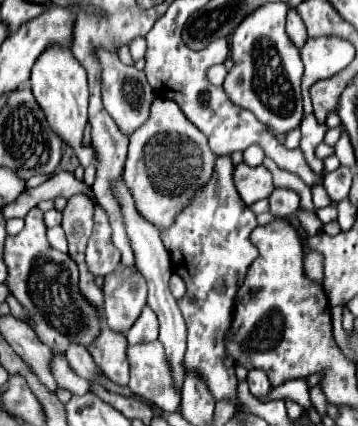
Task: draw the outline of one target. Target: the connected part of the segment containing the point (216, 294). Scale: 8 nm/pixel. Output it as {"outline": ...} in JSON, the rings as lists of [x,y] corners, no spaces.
{"outline":[[[218,156],[212,178],[176,216],[172,226],[162,230],[162,242],[170,252],[172,270],[186,284],[186,296],[178,300],[178,308],[188,326],[184,370],[196,372],[215,401],[222,398],[236,400],[238,378],[234,374],[232,358],[226,356],[226,332],[232,326],[236,292],[242,286],[250,264],[258,258],[258,250],[250,242],[250,232],[258,226],[256,214],[242,202],[232,174],[232,158]]]}

